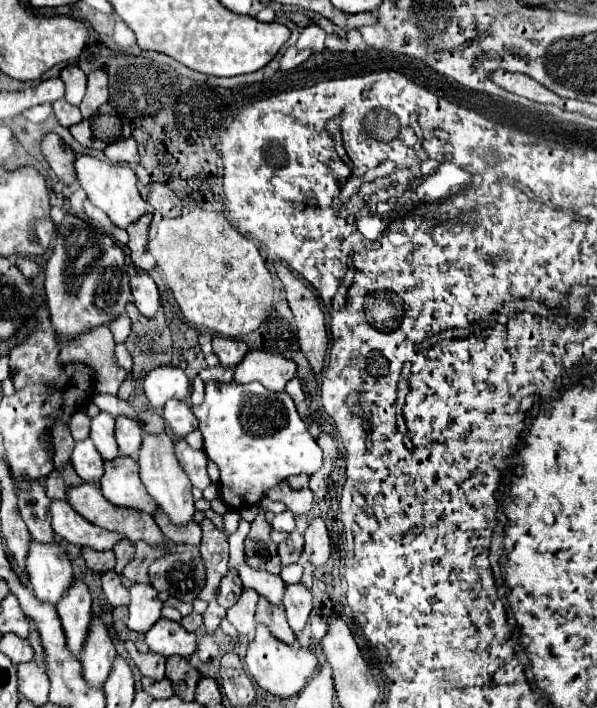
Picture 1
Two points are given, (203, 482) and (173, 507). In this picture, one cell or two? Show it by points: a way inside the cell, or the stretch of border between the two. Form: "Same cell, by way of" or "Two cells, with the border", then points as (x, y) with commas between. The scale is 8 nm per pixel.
Two cells, with the border (174, 439), (176, 459), (180, 462), (193, 488)

